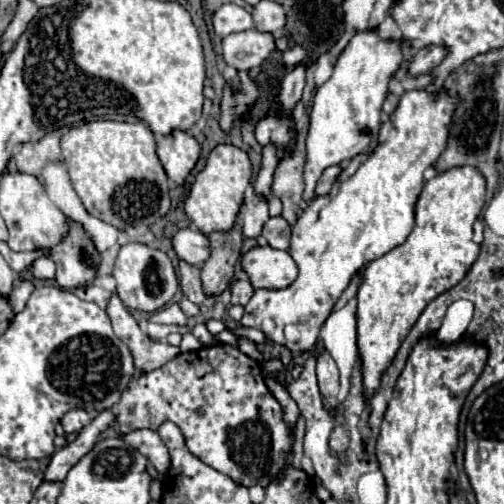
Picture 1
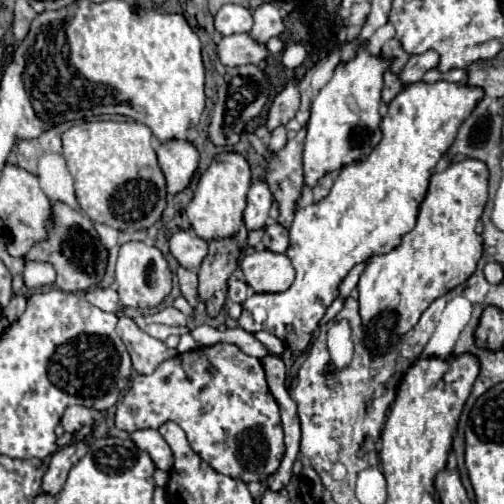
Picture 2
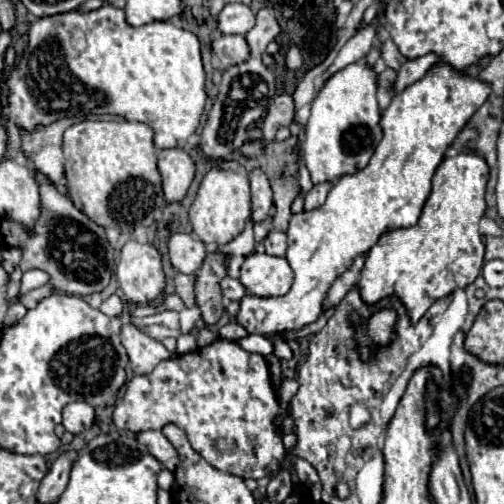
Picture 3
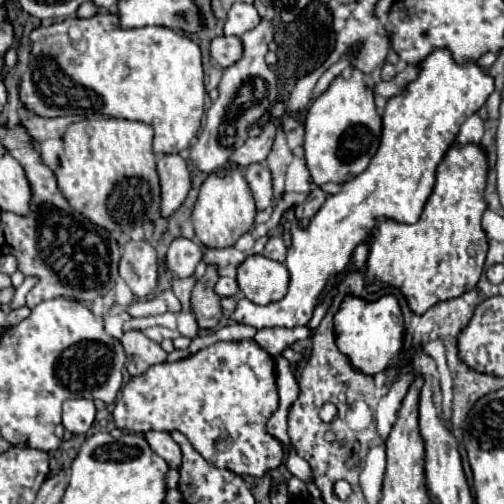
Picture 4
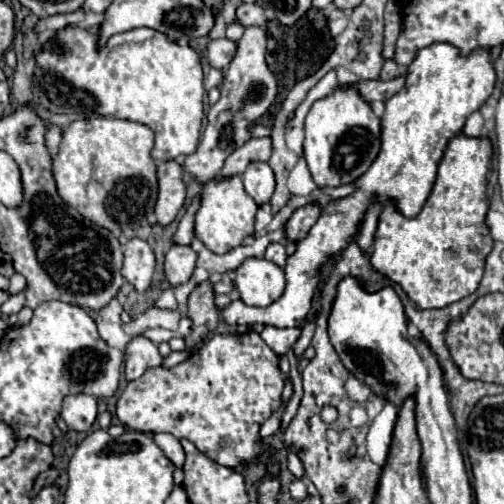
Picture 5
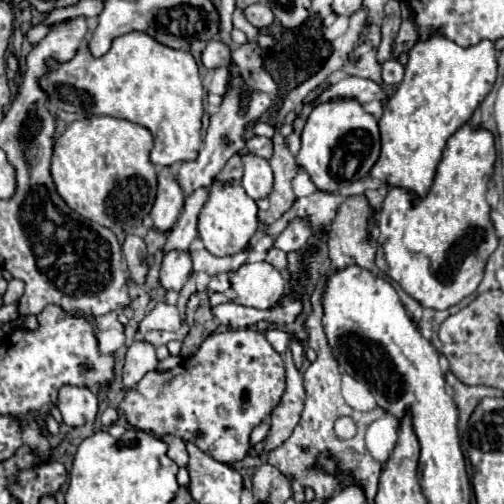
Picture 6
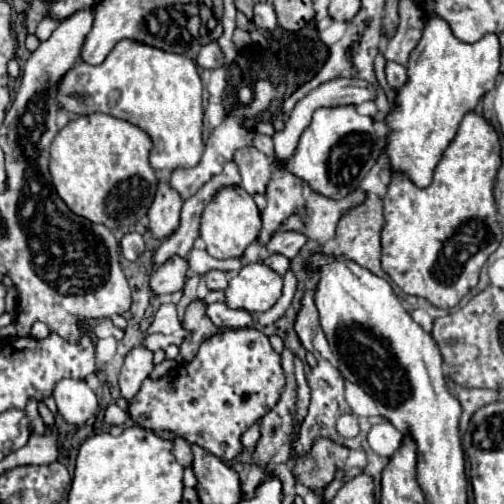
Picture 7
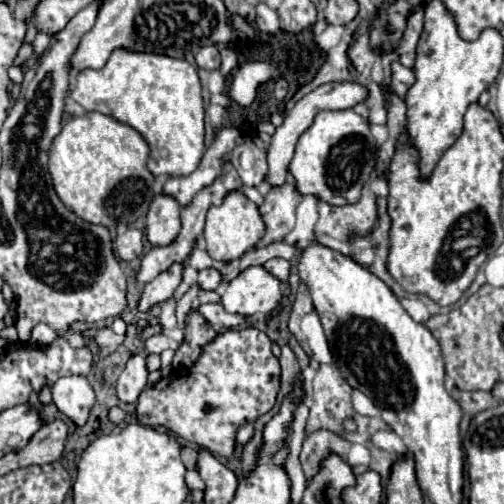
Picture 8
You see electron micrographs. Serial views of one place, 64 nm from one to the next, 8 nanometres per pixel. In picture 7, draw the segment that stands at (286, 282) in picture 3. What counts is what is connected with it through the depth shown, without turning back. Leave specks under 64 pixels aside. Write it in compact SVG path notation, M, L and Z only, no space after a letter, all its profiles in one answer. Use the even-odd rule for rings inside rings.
M248 264L228 282L226 304L230 308L248 308L266 312L282 296L282 276L266 264Z

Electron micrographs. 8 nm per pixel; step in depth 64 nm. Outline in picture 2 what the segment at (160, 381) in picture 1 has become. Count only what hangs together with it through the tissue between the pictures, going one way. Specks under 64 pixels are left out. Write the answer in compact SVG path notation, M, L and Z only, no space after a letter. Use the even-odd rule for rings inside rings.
M214 344L178 354L160 364L148 376L136 376L130 382L124 398L116 404L116 428L136 432L142 428L160 428L162 422L176 422L188 436L192 450L208 462L216 472L242 482L266 482L284 458L284 432L280 422L280 408L268 390L262 362L244 354L234 344Z

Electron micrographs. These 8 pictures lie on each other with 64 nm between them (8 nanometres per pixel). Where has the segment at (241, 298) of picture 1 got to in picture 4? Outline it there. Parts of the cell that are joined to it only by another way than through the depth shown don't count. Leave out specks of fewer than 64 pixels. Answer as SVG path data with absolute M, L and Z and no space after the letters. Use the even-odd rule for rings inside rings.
M220 278L216 282L216 292L220 296L226 296L226 298L236 298L240 294L240 288L238 288L236 280L232 280L232 278Z

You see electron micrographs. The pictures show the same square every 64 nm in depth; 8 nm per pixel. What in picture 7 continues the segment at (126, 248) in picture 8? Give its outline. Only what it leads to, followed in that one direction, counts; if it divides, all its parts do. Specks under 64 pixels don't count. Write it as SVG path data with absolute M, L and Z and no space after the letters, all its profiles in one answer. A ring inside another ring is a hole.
M128 232L124 234L122 242L120 242L120 250L124 254L126 260L136 260L142 252L144 252L144 240L138 232Z

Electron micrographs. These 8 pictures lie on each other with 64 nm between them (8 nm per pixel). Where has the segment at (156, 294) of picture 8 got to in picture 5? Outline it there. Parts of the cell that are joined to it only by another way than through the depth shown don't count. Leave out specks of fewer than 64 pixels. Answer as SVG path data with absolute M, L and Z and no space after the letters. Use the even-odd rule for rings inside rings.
M174 244L166 252L166 262L164 262L164 272L166 272L168 282L172 286L188 282L190 276L192 276L192 272L194 272L196 258L198 258L198 254L192 250L192 246Z

